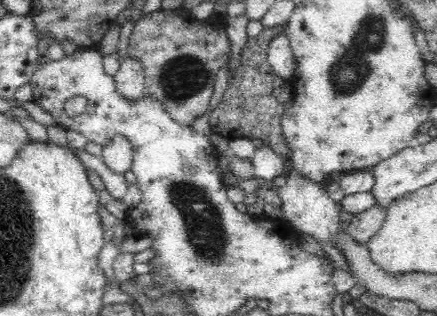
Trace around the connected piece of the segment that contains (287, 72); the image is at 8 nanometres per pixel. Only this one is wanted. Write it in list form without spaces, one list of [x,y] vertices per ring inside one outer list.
[[[286,25],[283,30],[279,30],[267,48],[267,57],[271,69],[277,77],[284,78],[291,82],[296,72],[296,61],[293,51],[291,51],[291,44],[286,35]]]

